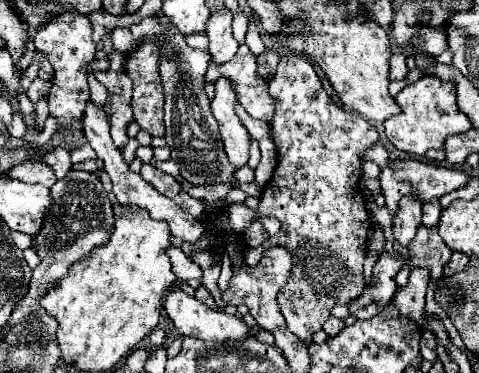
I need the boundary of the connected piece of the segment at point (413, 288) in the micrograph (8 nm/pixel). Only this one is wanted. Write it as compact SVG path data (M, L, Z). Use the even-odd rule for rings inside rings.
M412 268L408 284L392 298L392 304L396 304L400 314L416 320L416 324L420 324L422 330L426 330L424 328L424 296L426 296L428 282L430 282L430 276L426 268Z

